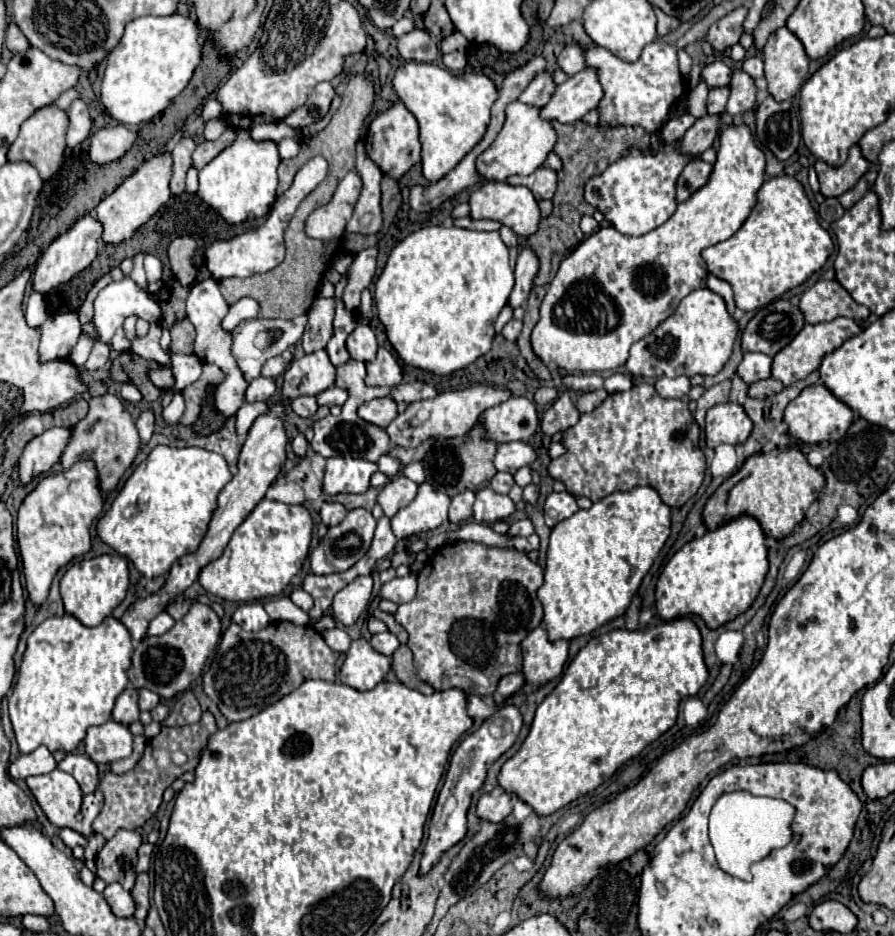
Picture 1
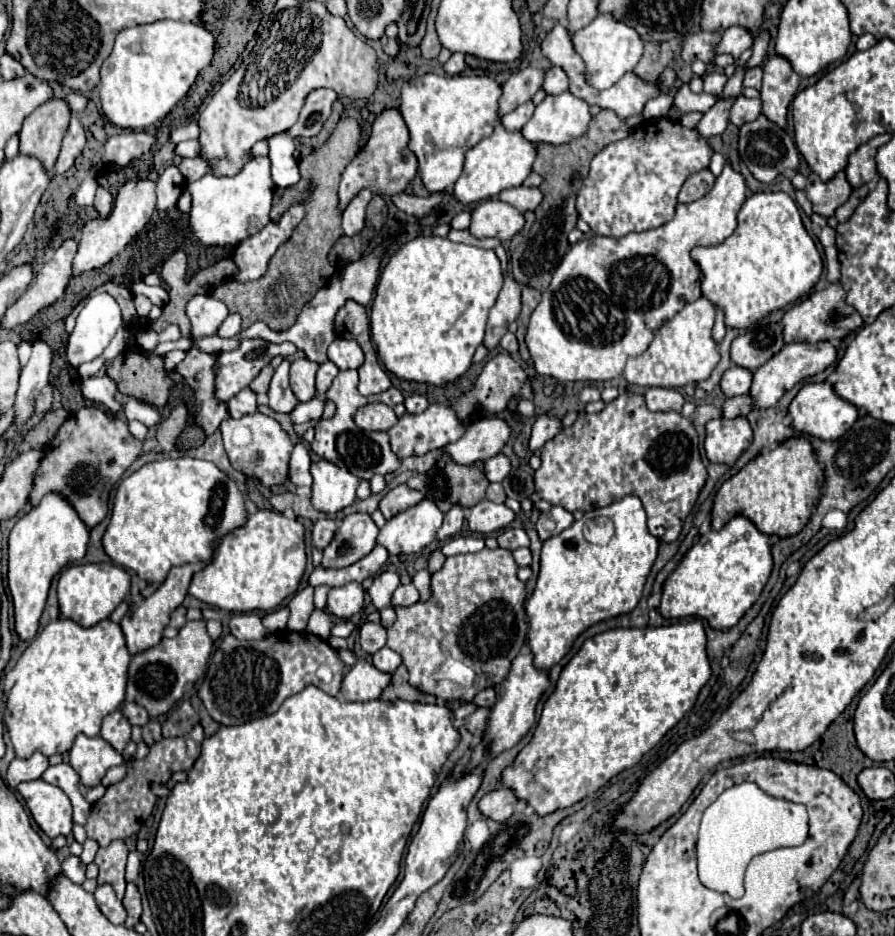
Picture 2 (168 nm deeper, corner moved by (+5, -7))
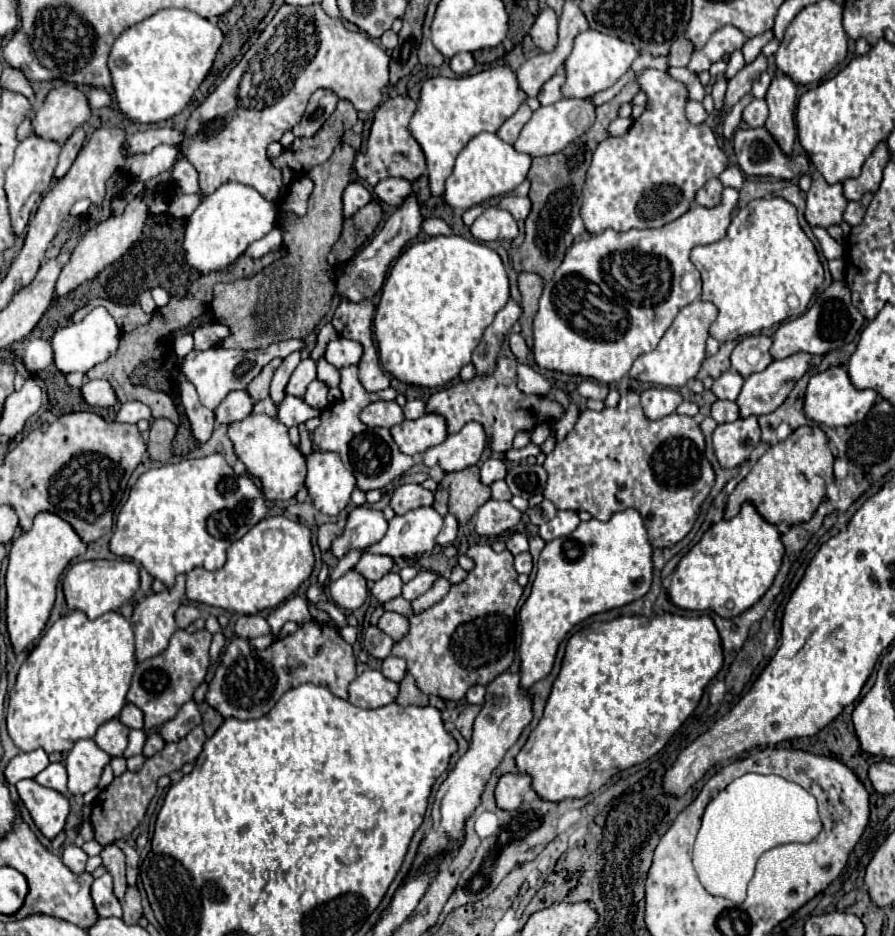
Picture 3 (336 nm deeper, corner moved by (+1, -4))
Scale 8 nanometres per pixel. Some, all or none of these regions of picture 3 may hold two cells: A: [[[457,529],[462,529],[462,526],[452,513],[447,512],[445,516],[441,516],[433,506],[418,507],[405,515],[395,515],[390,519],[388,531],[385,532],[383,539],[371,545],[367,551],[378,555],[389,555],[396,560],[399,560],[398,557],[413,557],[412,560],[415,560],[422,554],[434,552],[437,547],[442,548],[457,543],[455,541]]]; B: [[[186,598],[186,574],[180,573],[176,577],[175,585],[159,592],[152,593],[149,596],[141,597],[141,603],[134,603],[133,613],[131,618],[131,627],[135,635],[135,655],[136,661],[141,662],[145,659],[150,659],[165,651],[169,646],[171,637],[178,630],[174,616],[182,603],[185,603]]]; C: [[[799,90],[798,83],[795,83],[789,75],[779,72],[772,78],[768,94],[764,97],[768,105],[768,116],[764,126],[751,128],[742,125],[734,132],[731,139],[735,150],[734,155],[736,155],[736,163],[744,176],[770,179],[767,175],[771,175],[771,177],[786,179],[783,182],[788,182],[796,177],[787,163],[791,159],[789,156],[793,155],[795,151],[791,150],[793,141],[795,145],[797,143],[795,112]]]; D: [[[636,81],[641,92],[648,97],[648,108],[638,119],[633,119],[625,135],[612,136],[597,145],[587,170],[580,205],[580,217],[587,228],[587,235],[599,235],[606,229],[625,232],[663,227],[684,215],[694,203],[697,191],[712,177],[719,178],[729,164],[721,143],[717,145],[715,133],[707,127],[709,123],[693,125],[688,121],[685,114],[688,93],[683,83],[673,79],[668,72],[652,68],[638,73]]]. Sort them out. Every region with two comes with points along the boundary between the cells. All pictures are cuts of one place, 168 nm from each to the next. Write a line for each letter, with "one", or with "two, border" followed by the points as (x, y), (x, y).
A: two, border (444, 516), (443, 524), (435, 537), (437, 546)
B: one
C: two, border (763, 126), (780, 148), (790, 155)
D: one

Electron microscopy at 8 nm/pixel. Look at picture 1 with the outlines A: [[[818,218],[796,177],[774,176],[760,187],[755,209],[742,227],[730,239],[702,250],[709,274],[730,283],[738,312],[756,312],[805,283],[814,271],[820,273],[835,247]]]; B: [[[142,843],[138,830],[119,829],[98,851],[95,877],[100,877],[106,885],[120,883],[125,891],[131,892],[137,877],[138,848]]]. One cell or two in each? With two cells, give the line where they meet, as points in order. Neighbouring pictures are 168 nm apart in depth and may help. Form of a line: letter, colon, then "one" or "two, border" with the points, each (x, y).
A: one
B: one

